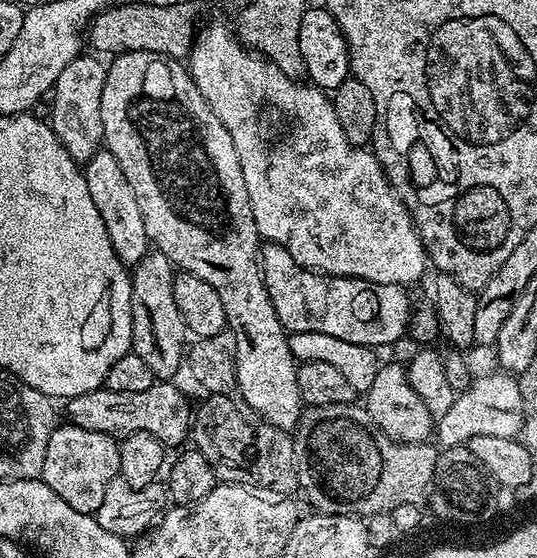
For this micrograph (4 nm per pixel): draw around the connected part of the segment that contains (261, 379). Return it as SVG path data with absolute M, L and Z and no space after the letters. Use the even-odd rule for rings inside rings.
M122 52L112 57L105 69L105 85L101 99L103 114L103 130L105 131L104 147L123 166L123 174L127 174L127 182L135 190L135 198L139 198L139 210L143 210L143 223L147 225L149 243L156 251L167 254L167 258L180 271L189 272L195 278L203 278L211 290L216 290L223 302L223 310L227 310L228 331L235 334L235 366L237 367L237 390L240 399L245 399L244 407L250 413L258 412L264 423L286 430L296 429L301 422L303 401L297 381L298 361L294 360L289 349L289 338L285 327L279 322L279 314L269 297L269 287L265 285L263 265L259 259L259 237L255 218L251 214L251 198L247 198L247 182L243 182L243 166L239 166L239 154L235 154L235 142L231 142L231 134L227 134L227 126L219 122L215 110L199 94L195 82L189 77L189 69L180 59L151 54L150 52Z

